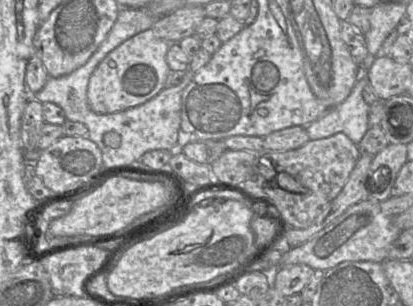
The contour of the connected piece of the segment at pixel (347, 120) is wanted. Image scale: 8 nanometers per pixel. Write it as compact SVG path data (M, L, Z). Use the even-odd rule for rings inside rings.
M362 74L342 103L329 108L317 120L307 125L309 139L317 140L343 133L354 144L359 145L369 129L370 105L363 98L363 87L366 83L368 83L366 74Z

